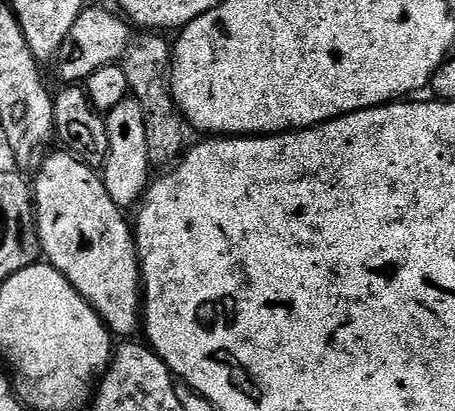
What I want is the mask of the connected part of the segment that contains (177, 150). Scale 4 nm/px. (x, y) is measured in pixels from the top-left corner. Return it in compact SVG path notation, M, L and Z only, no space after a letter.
M146 32L143 35L143 38L139 42L138 39L131 41L130 49L126 51L126 56L122 59L120 65L124 75L127 76L129 93L140 104L140 108L144 114L144 129L148 140L148 160L150 161L151 167L158 168L158 166L166 166L162 168L170 168L183 155L184 147L187 145L186 134L182 131L184 119L178 111L178 106L174 102L174 98L170 94L168 71L172 57L172 46L169 41L166 43L162 39L165 37L159 36L157 33Z

